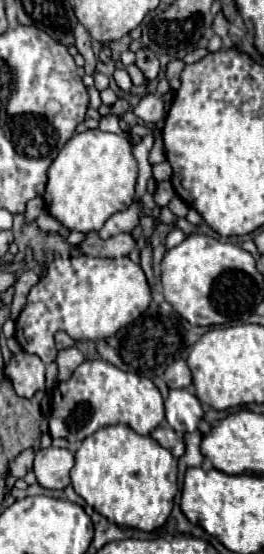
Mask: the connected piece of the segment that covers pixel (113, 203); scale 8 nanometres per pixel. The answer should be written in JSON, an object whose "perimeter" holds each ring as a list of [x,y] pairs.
{"perimeter":[[[85,130],[63,146],[47,170],[47,208],[69,230],[99,230],[113,214],[131,206],[135,200],[135,182],[137,160],[133,146],[117,134]]]}

